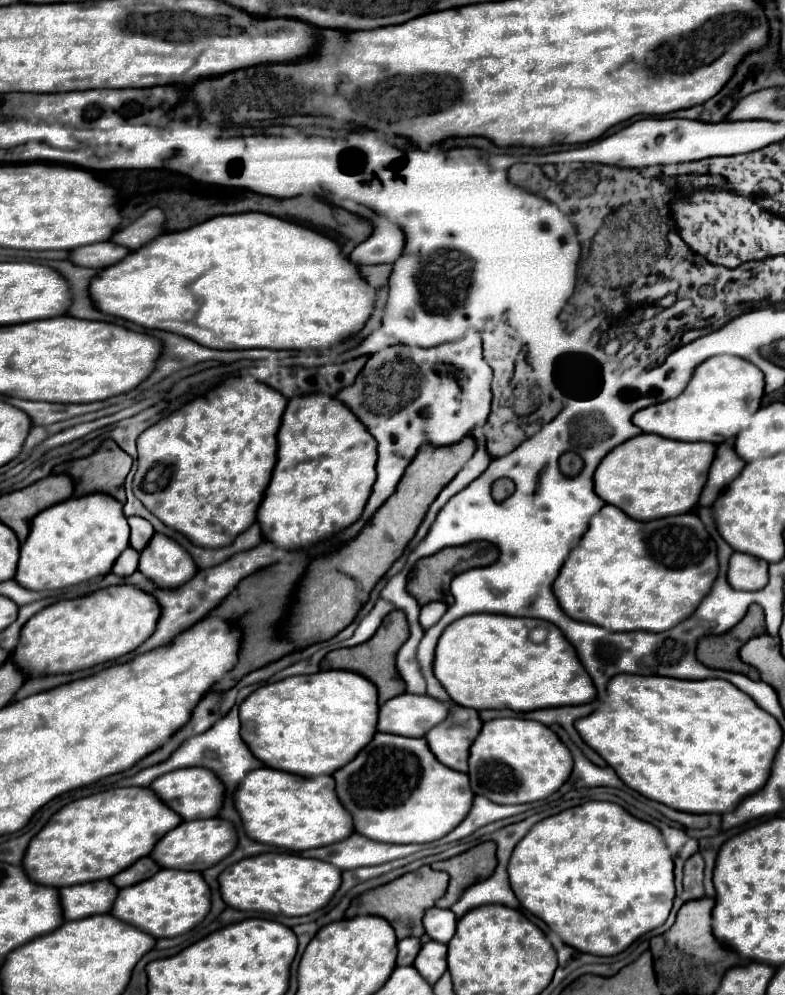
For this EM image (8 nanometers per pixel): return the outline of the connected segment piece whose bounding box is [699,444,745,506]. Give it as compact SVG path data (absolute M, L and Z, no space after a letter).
M717 444L717 454L713 458L713 466L709 468L709 482L705 484L705 490L701 492L699 504L711 506L719 492L743 470L745 460L737 456L737 452L729 444Z

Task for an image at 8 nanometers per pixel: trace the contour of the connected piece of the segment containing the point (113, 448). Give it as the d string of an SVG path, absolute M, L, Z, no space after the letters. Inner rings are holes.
M103 440L101 446L85 458L71 460L69 476L75 480L75 496L105 492L123 500L123 482L133 458L123 452L115 440Z

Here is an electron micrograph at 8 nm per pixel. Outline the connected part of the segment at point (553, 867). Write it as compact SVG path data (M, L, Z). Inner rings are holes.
M585 802L537 822L513 850L509 882L525 910L541 918L567 946L595 956L619 954L639 936L661 926L675 898L673 860L661 832L611 802Z

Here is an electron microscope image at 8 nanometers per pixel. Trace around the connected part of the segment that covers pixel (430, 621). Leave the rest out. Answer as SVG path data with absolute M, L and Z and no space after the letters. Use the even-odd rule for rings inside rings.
M429 602L421 608L421 614L419 614L419 624L423 630L431 628L433 624L439 622L439 618L445 614L447 606L443 602Z

